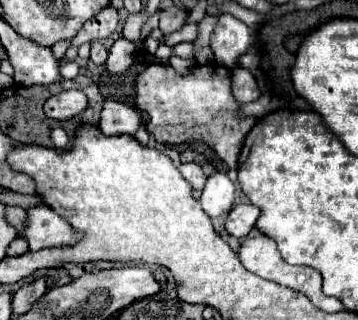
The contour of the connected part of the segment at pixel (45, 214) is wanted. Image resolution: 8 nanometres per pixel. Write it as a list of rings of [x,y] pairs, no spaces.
[[[45,205],[27,209],[27,223],[19,235],[29,243],[31,251],[39,251],[43,247],[65,247],[79,239],[71,225]]]

